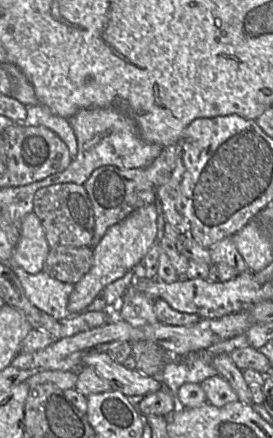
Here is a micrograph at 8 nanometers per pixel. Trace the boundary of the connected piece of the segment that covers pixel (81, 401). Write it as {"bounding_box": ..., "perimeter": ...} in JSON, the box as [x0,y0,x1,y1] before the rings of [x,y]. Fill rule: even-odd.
{"bounding_box":[64,367,113,413],"perimeter":[[[80,367],[78,380],[74,389],[64,390],[67,397],[73,402],[77,409],[83,413],[87,412],[87,396],[113,391],[113,384],[101,377],[93,367]]]}

